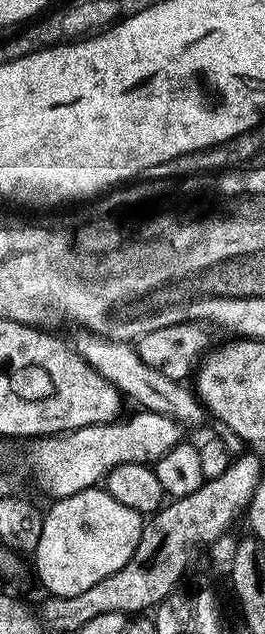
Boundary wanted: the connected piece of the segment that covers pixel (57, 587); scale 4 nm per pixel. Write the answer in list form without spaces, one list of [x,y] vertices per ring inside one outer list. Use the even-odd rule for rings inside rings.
[[[103,488],[75,492],[75,496],[56,499],[52,505],[50,510],[44,511],[43,533],[31,555],[31,561],[37,565],[37,578],[45,585],[46,595],[54,598],[79,596],[79,592],[87,592],[87,588],[99,584],[99,580],[107,580],[107,576],[119,572],[119,568],[123,568],[123,564],[127,564],[127,560],[137,552],[143,516],[135,508],[127,508],[127,504],[119,504],[119,500]]]

